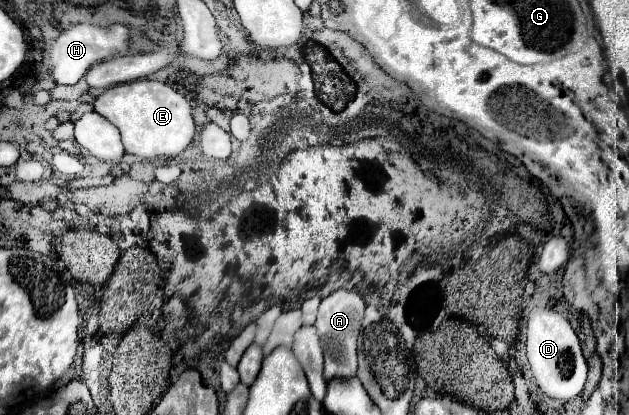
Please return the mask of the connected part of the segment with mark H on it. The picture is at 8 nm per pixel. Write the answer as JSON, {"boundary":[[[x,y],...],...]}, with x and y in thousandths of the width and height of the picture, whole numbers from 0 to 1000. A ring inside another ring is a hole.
{"boundary":[[[121,55],[111,70],[102,70],[92,94],[76,113],[73,128],[79,128],[79,152],[76,152],[76,171],[83,176],[86,195],[95,205],[118,205],[124,200],[134,176],[162,147],[172,147],[178,137],[197,133],[207,118],[207,65],[194,60],[194,55],[181,55],[181,60],[143,60],[143,55]]]}

